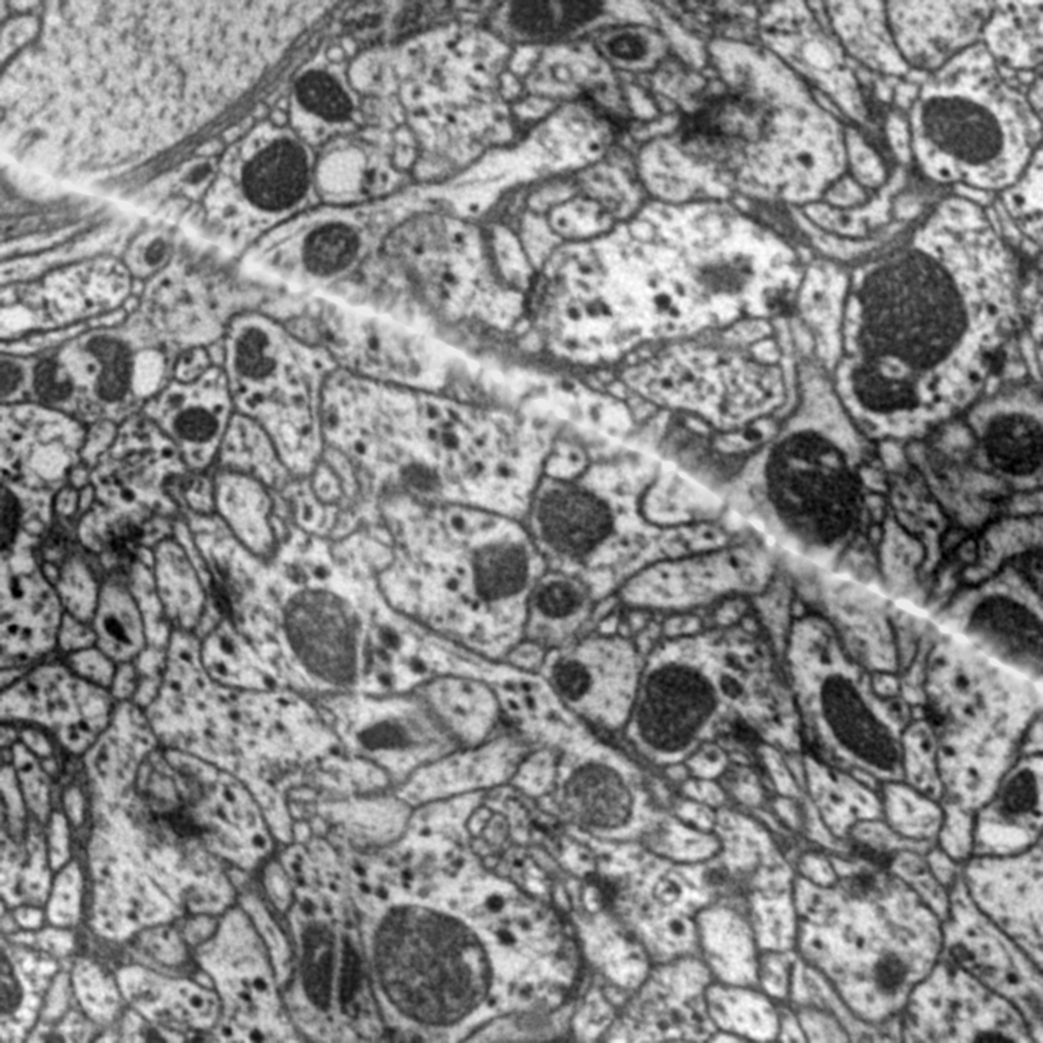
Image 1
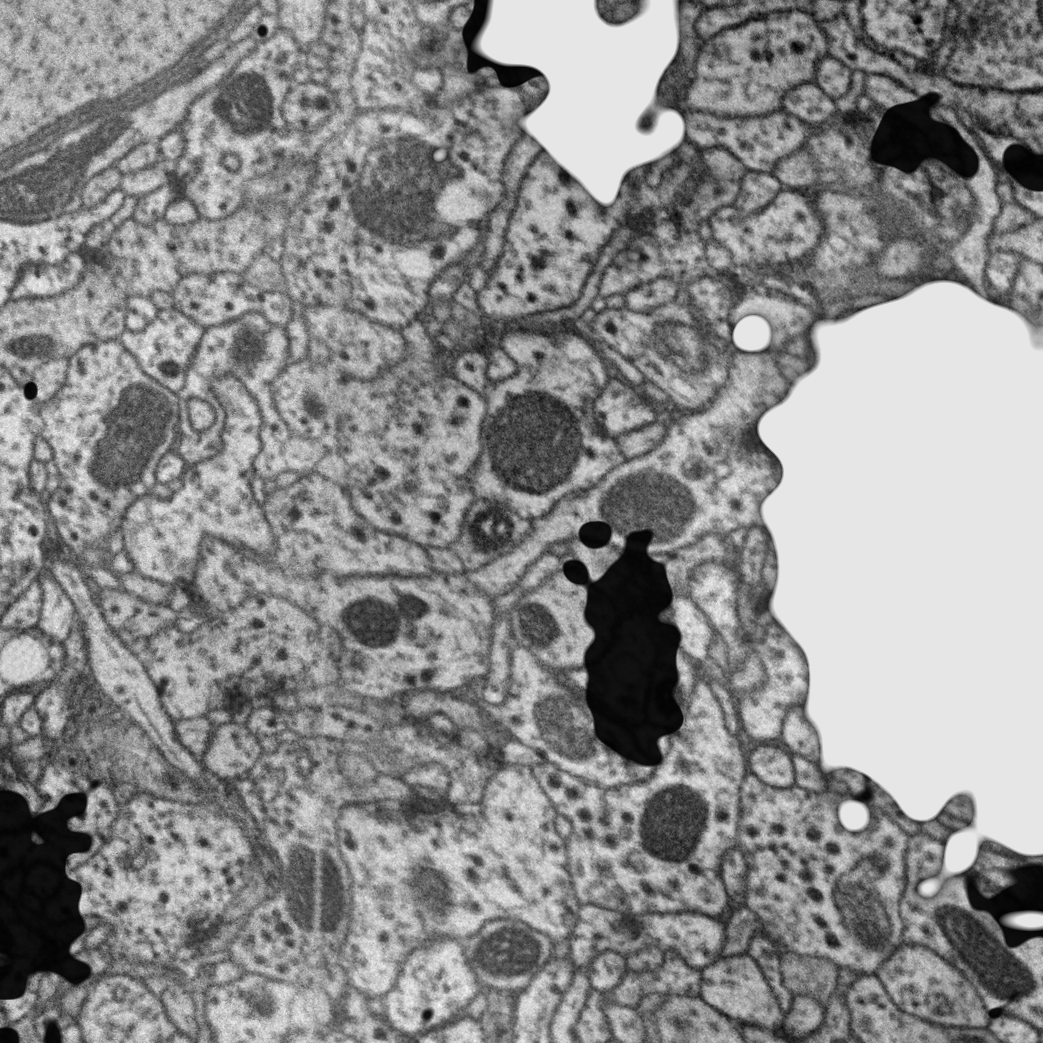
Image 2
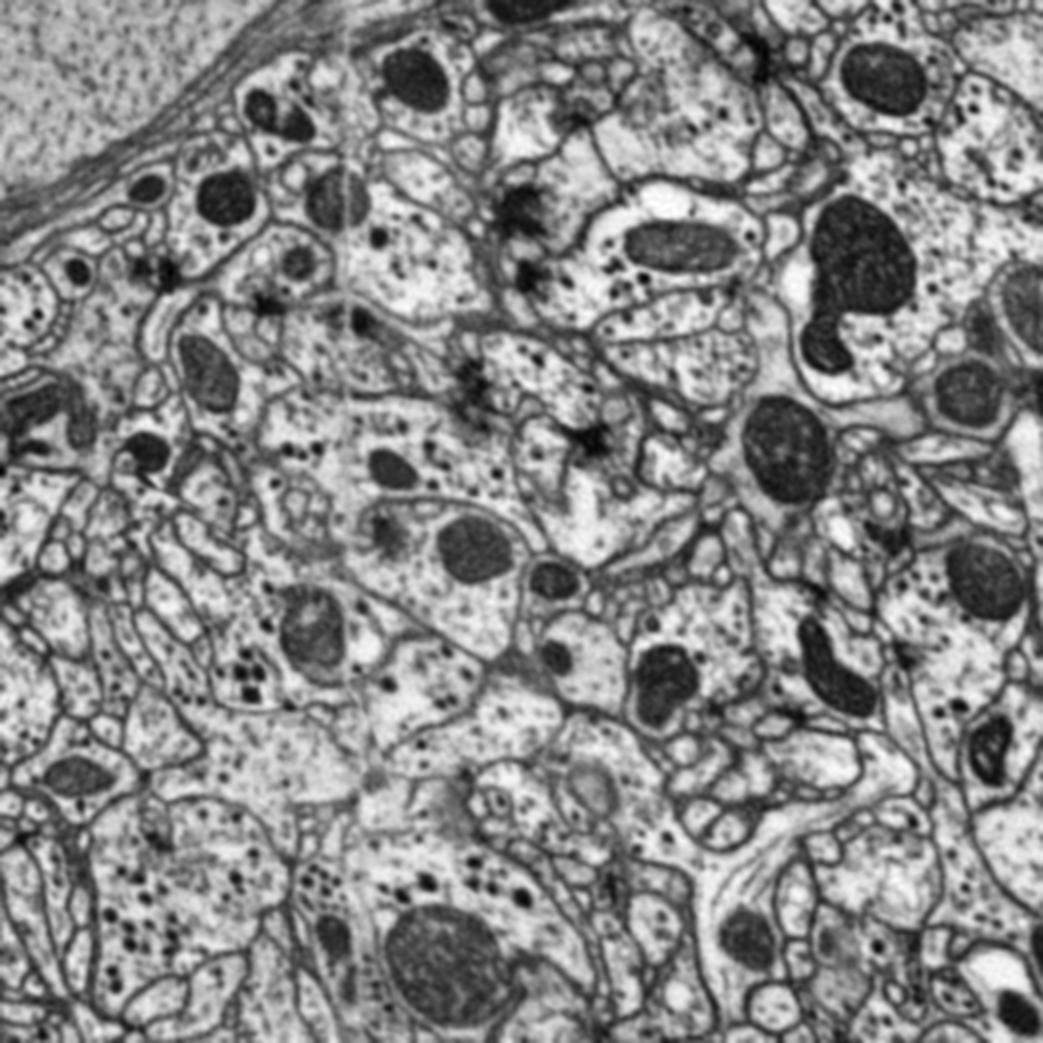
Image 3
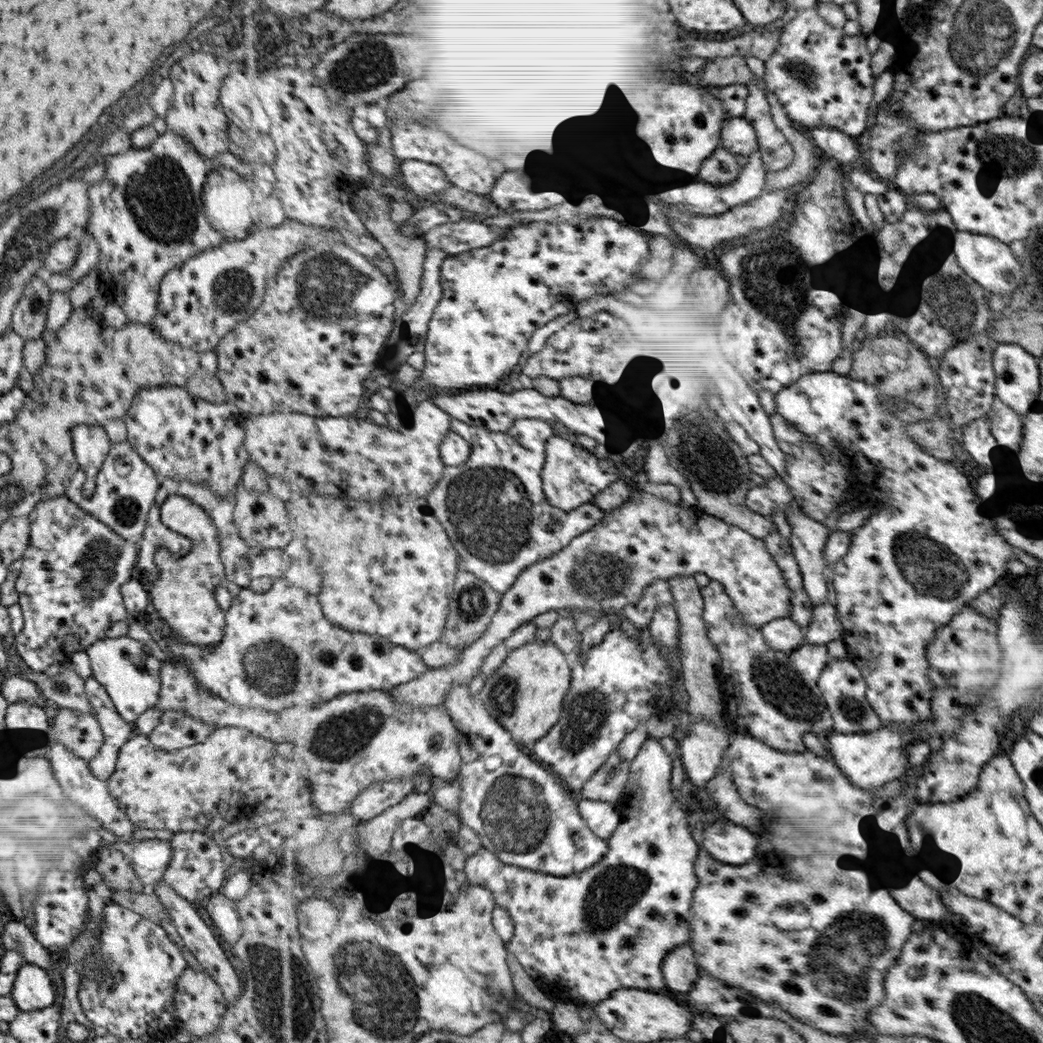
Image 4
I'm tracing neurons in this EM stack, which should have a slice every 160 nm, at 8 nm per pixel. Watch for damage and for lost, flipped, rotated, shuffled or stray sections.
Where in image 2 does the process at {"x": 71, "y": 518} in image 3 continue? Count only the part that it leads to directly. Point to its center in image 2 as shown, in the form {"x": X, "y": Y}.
{"x": 46, "y": 380}

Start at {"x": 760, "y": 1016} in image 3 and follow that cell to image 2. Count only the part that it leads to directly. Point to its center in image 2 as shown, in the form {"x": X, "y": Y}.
{"x": 700, "y": 939}

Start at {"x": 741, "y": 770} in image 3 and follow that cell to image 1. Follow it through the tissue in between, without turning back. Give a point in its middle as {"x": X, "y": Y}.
{"x": 844, "y": 800}

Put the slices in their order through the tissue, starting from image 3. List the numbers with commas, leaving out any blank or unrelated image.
3, 1, 4, 2

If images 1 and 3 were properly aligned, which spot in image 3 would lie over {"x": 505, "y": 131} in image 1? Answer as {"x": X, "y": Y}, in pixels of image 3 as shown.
{"x": 467, "y": 132}

